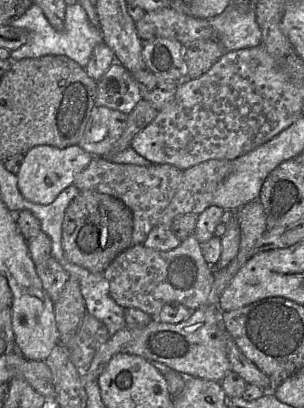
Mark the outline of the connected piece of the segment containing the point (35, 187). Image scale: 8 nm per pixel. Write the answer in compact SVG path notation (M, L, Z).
M78 144L66 148L49 145L35 146L26 152L16 174L18 189L22 196L32 203L50 204L64 189L73 185L76 176L88 166L93 157Z

